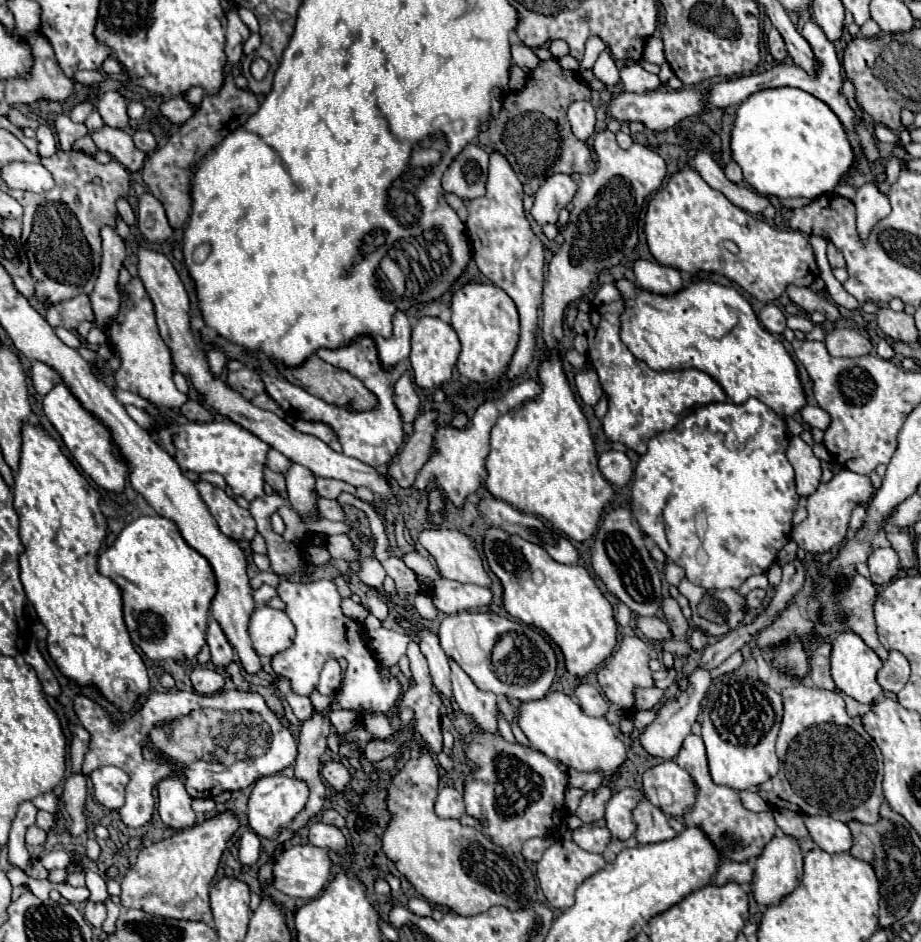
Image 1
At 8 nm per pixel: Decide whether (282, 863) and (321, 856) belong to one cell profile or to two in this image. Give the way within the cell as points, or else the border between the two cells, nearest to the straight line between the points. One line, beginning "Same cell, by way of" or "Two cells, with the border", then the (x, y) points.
Same cell, by way of (305, 865)

